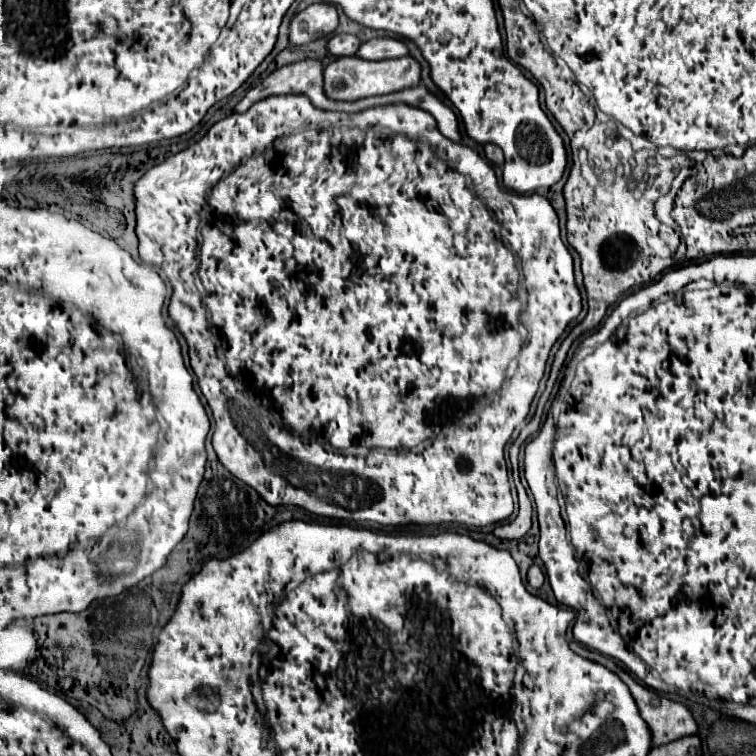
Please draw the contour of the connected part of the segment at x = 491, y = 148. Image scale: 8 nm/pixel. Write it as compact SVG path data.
M485 144L483 148L485 148L485 156L487 156L493 164L503 166L505 158L503 158L503 152L501 152L501 148L499 148L499 146L495 146L495 144Z

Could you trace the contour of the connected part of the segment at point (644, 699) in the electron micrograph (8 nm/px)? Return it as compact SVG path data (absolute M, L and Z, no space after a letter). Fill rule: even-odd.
M575 640L571 642L571 650L573 650L575 654L583 656L583 658L589 658L589 660L595 660L595 662L603 664L605 668L609 668L611 672L615 672L615 674L629 686L629 690L631 690L631 694L633 694L637 706L639 706L639 712L641 712L643 720L649 724L649 728L651 728L651 732L653 732L653 746L669 744L669 742L673 742L673 740L679 740L679 738L683 738L683 736L687 736L687 734L695 734L695 732L697 732L699 726L697 726L697 722L695 722L695 718L693 718L693 714L691 714L691 710L685 708L681 702L675 702L675 700L669 700L669 698L665 698L665 696L659 696L659 694L653 692L651 688L639 684L637 680L633 680L633 676L631 676L623 666L619 666L619 664L617 664L613 658L609 658L609 656L603 656L603 654L599 654L599 652L595 652L595 650L589 650L589 648L585 648L583 644L579 644L579 642L575 642Z

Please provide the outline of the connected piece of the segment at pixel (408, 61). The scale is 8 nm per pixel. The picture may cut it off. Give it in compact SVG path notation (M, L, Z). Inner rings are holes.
M355 56L337 58L325 70L325 92L329 98L335 100L359 100L377 94L389 94L389 92L415 86L419 82L421 82L421 66L411 56L403 56L395 60L379 60L379 62L367 62Z

